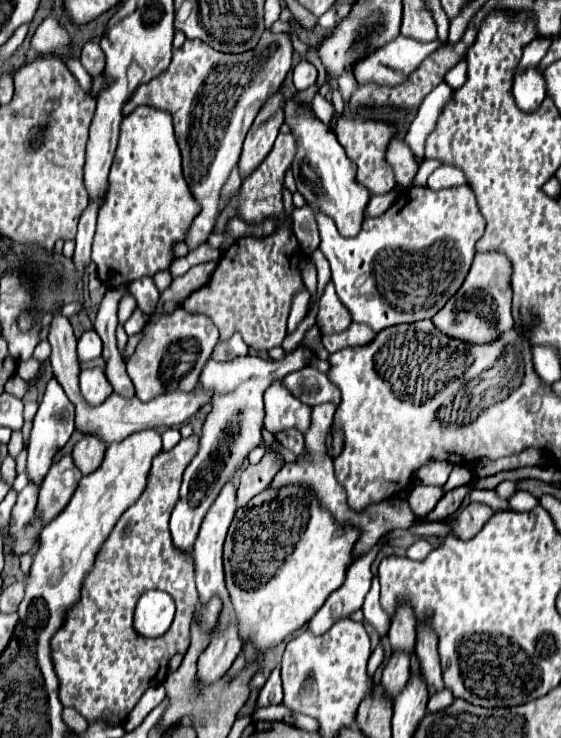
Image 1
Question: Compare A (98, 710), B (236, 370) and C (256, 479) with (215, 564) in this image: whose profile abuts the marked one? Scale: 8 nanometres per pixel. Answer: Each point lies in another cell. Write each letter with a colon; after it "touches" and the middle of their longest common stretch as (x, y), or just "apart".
A: touches (195, 579)
B: touches (206, 514)
C: touches (236, 497)

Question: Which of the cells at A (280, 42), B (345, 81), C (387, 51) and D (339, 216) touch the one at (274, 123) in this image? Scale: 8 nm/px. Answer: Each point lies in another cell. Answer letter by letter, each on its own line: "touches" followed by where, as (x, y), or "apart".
A: touches (252, 124)
B: apart
C: apart
D: touches (284, 111)

